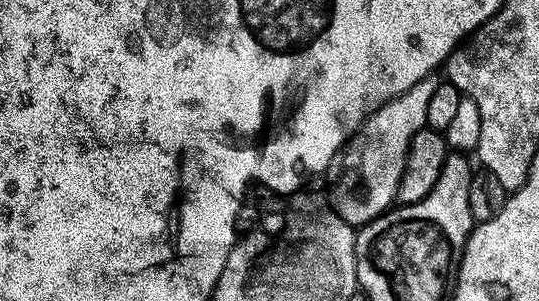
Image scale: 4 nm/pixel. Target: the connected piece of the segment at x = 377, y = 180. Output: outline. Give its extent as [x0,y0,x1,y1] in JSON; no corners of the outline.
[332,73,440,228]

